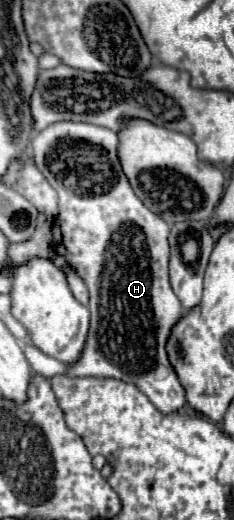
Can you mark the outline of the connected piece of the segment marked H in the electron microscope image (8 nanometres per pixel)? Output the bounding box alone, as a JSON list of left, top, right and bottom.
[24,122,186,414]

